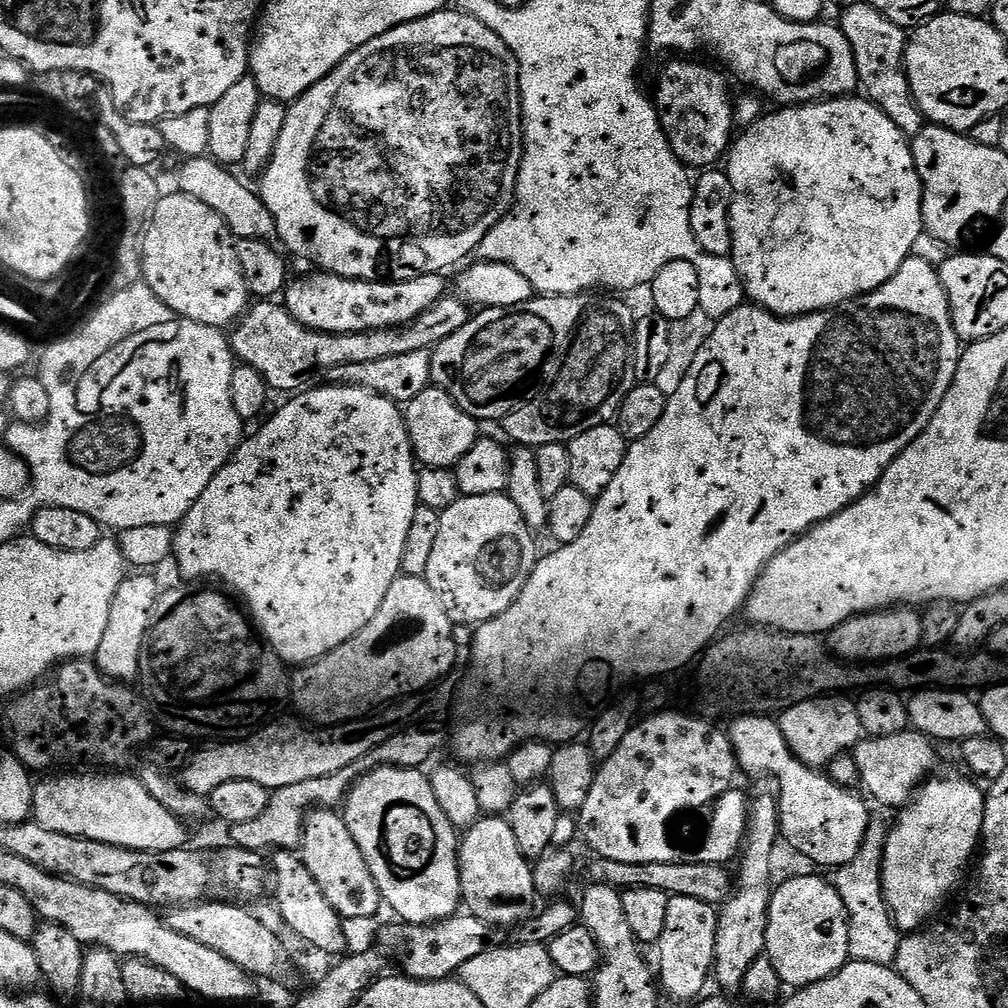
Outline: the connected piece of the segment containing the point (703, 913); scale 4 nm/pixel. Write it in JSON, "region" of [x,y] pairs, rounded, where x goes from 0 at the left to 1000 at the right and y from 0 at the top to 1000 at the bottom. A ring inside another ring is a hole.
{"region":[[[668,889],[664,892],[661,903],[661,923],[657,923],[657,931],[653,935],[653,941],[655,940],[653,976],[660,985],[663,983],[673,992],[688,992],[688,994],[693,993],[699,987],[698,979],[701,978],[702,972],[704,976],[704,969],[710,959],[709,938],[712,935],[713,918],[714,906],[711,898],[692,895],[692,891],[680,889]]]}

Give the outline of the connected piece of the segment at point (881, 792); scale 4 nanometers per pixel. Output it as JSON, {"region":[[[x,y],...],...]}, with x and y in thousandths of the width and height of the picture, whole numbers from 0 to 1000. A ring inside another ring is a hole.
{"region":[[[908,724],[883,728],[883,732],[854,733],[847,743],[849,759],[858,782],[878,803],[893,804],[904,795],[911,783],[930,765],[926,735]]]}

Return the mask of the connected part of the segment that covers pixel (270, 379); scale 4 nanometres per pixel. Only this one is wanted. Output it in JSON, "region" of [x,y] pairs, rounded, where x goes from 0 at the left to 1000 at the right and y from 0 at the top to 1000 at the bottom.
{"region":[[[448,292],[441,293],[440,297],[434,300],[427,308],[423,308],[415,315],[411,315],[397,325],[384,325],[383,327],[356,329],[355,331],[327,331],[326,329],[308,327],[289,313],[281,301],[254,300],[234,318],[229,326],[230,352],[238,361],[247,361],[252,367],[256,367],[256,371],[260,371],[267,386],[274,388],[275,385],[278,389],[294,391],[303,383],[309,382],[313,378],[310,377],[313,373],[320,374],[335,363],[353,363],[355,359],[375,359],[375,355],[395,355],[395,351],[407,351],[411,347],[432,345],[439,337],[446,335],[446,331],[458,327],[458,323],[462,323],[462,319],[466,316],[465,303],[459,297],[449,294]]]}

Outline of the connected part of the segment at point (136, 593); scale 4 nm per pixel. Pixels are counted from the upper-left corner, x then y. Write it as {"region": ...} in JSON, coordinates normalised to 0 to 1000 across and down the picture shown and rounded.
{"region":[[[124,570],[117,581],[117,589],[113,589],[113,597],[109,597],[109,617],[105,617],[105,626],[101,629],[101,637],[97,637],[93,652],[93,657],[108,675],[132,677],[140,674],[139,654],[143,651],[143,638],[147,636],[151,606],[161,586],[161,579],[151,571],[154,570]]]}

